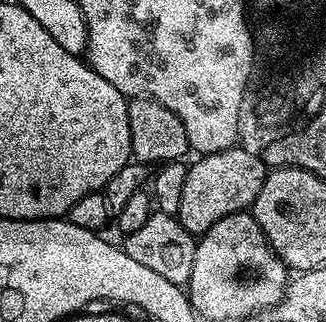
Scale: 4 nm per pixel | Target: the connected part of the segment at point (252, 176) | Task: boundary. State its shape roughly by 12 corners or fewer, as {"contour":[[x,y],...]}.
{"contour":[[236,147],[187,168],[175,214],[202,235],[250,208],[269,169]]}

